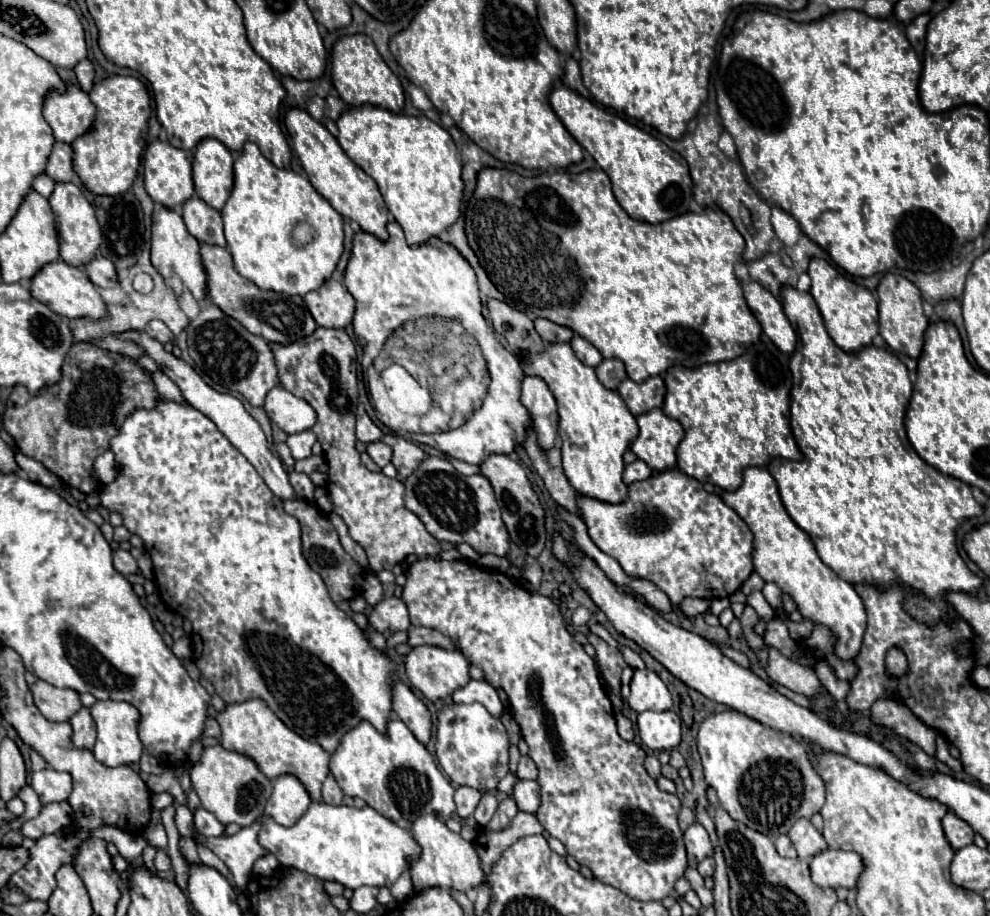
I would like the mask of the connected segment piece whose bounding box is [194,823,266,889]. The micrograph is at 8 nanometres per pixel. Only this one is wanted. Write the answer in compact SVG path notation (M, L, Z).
M252 823L250 827L242 827L236 835L230 837L206 837L198 829L194 829L194 841L218 855L232 871L236 887L244 889L248 879L252 877L254 861L266 853L256 841L258 829L260 823Z

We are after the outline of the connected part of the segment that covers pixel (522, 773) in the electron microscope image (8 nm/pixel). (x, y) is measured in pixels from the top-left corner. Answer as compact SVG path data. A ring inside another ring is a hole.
M524 755L520 759L520 765L518 765L518 773L516 773L520 779L538 779L538 769L536 769L536 763Z

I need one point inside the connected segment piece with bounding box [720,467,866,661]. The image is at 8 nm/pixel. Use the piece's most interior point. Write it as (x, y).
(783, 553)

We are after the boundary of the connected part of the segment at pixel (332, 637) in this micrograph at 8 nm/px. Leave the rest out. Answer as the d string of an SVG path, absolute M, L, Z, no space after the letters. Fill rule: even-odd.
M158 399L154 409L138 409L124 421L124 425L110 441L110 451L116 457L118 475L112 483L102 487L100 491L102 505L110 511L120 513L124 517L124 527L144 541L146 551L154 563L154 577L160 597L168 605L168 609L192 621L194 663L202 671L202 677L214 685L214 691L224 699L224 703L242 703L246 699L260 697L280 717L280 721L288 725L288 729L292 729L306 741L318 743L328 753L334 753L340 737L362 719L370 721L378 731L384 731L386 721L392 717L390 685L392 685L394 663L388 659L388 655L374 649L364 637L362 629L332 603L322 577L308 567L306 559L300 553L300 525L296 517L284 511L282 501L268 489L268 485L248 463L248 459L228 443L228 439L218 431L218 427L206 415L202 415L198 409L190 405ZM224 673L228 673L230 677L222 679Z

